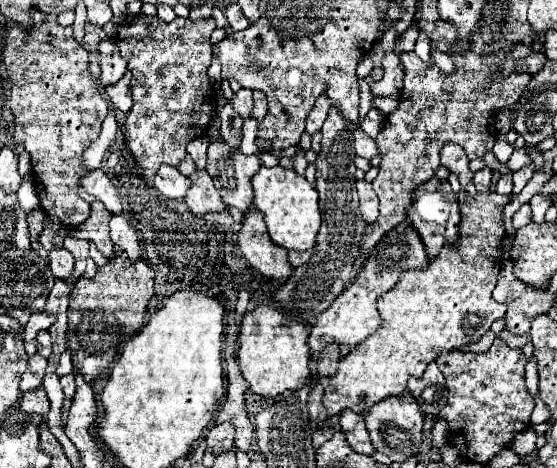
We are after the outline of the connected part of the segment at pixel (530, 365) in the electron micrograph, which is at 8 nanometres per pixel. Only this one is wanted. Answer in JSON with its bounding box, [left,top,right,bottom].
[526,359,538,397]

